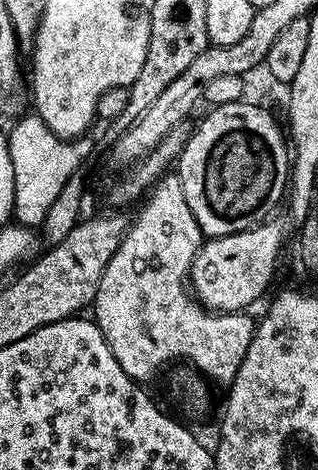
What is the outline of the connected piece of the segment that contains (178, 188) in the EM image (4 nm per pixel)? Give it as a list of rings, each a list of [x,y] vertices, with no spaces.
[[[166,172],[157,179],[156,186],[150,189],[144,202],[140,205],[141,211],[137,214],[137,219],[134,217],[129,223],[129,229],[125,232],[125,239],[119,244],[119,248],[115,252],[115,256],[111,256],[111,260],[107,264],[107,268],[103,272],[103,280],[99,280],[99,288],[97,289],[97,299],[93,301],[91,307],[92,317],[95,319],[98,328],[103,332],[103,336],[107,340],[107,344],[111,348],[111,352],[115,352],[115,360],[119,360],[119,364],[123,368],[123,372],[127,372],[127,376],[131,376],[133,381],[142,384],[148,383],[148,378],[153,378],[172,358],[186,358],[188,365],[192,369],[200,372],[210,383],[225,382],[224,384],[232,383],[233,378],[237,374],[239,364],[243,360],[243,356],[247,356],[247,348],[253,339],[255,329],[254,319],[249,319],[250,316],[245,312],[237,312],[231,314],[222,314],[212,310],[205,309],[196,297],[187,289],[189,282],[189,269],[195,260],[195,256],[199,252],[203,235],[199,224],[195,220],[195,216],[191,216],[191,208],[187,208],[187,196],[183,196],[183,184],[181,177],[175,172]]]

